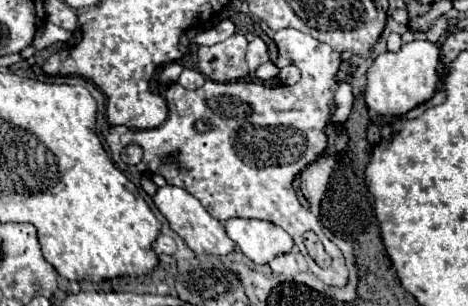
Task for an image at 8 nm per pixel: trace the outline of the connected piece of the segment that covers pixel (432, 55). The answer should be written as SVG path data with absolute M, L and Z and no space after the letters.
M415 39L411 43L405 43L397 53L387 51L379 55L367 71L367 83L363 89L367 107L379 115L403 115L429 101L435 95L439 83L439 55L439 45L427 39Z

